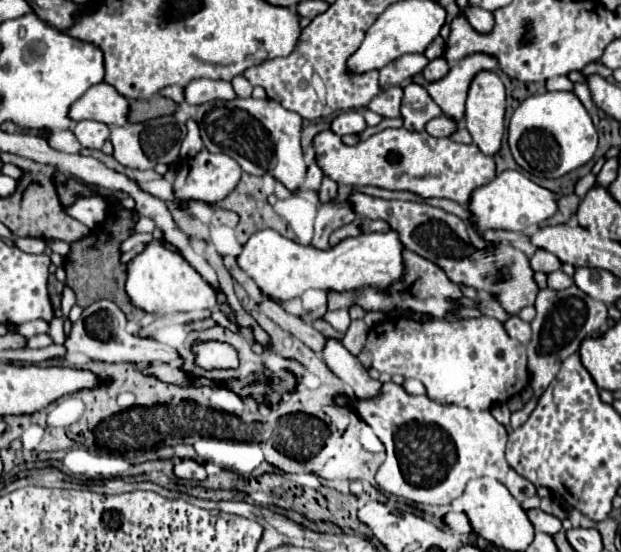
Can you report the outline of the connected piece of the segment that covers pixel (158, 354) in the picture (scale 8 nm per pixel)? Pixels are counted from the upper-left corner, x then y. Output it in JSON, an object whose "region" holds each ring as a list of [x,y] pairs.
{"region":[[[98,300],[84,308],[82,316],[72,324],[70,334],[64,340],[66,355],[63,360],[49,359],[40,365],[65,366],[74,368],[86,362],[136,362],[136,364],[154,364],[154,362],[172,362],[174,350],[160,342],[134,336],[126,330],[126,316],[112,300]]]}

